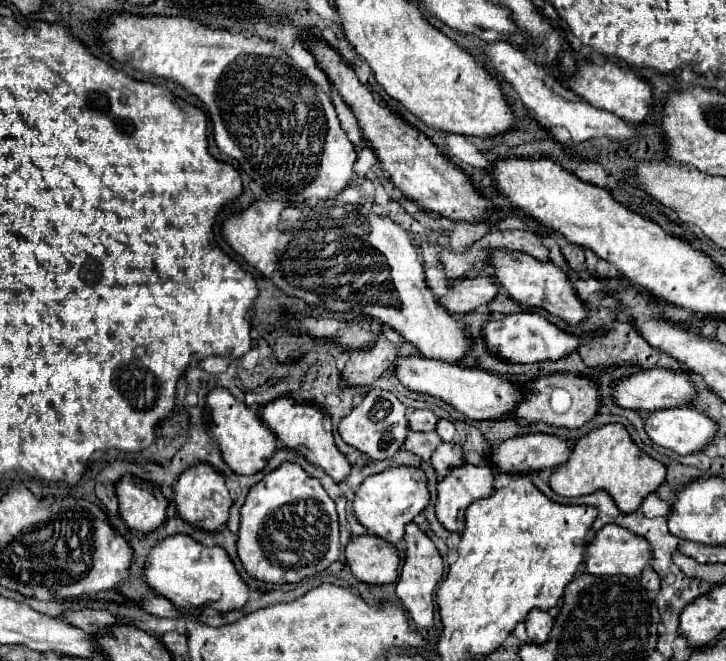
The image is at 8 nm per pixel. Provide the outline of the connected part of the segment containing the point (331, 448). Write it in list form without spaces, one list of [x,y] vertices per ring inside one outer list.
[[[280,396],[280,398],[276,398],[264,406],[262,420],[270,426],[270,430],[276,434],[276,438],[280,442],[284,442],[284,446],[302,454],[310,464],[320,466],[328,476],[334,478],[334,482],[348,478],[350,462],[346,460],[346,456],[338,450],[338,446],[334,442],[332,426],[330,426],[330,414],[326,410],[322,410],[316,404],[296,404],[294,398]]]

